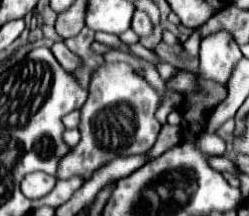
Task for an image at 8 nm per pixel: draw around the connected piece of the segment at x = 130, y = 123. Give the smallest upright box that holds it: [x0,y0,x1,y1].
[58,63,160,181]

